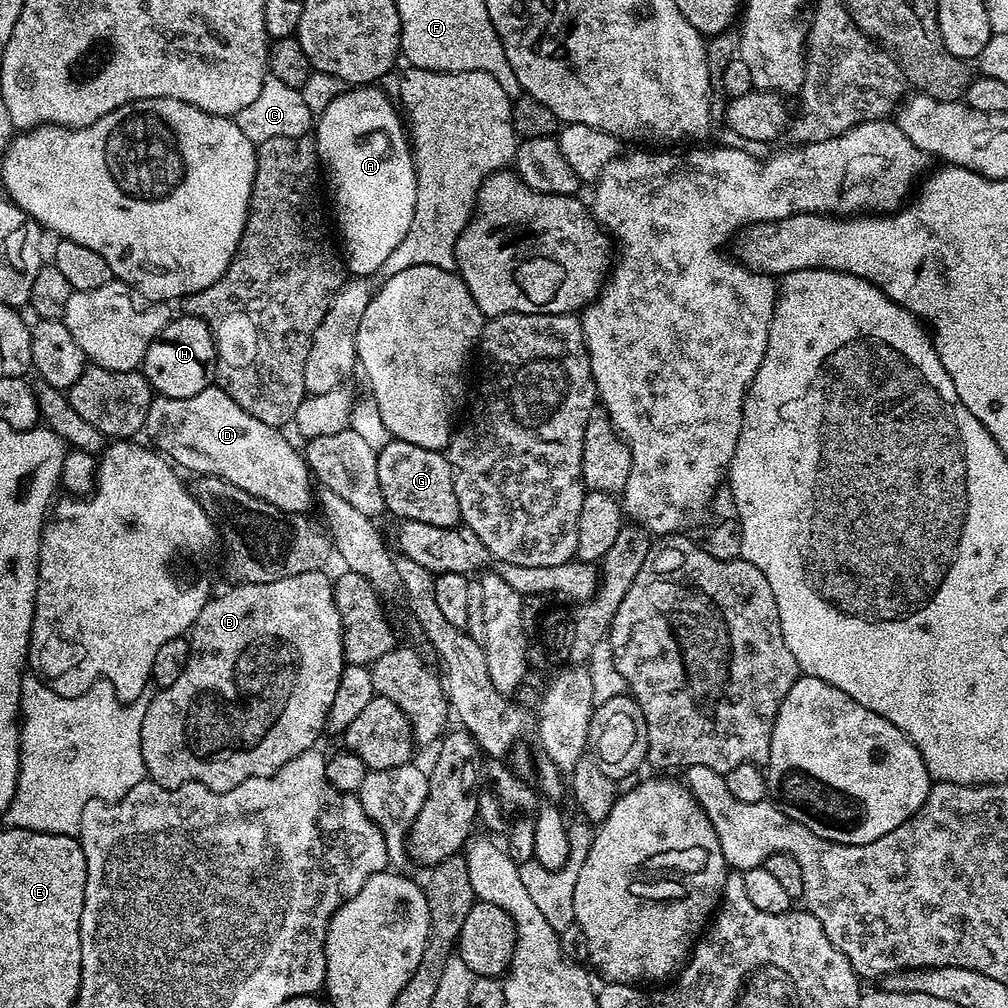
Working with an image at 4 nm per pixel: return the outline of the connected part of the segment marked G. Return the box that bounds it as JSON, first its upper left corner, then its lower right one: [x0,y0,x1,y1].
[376,438,461,528]

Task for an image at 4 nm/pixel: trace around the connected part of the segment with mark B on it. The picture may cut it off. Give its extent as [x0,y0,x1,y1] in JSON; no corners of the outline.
[140,570,345,792]

